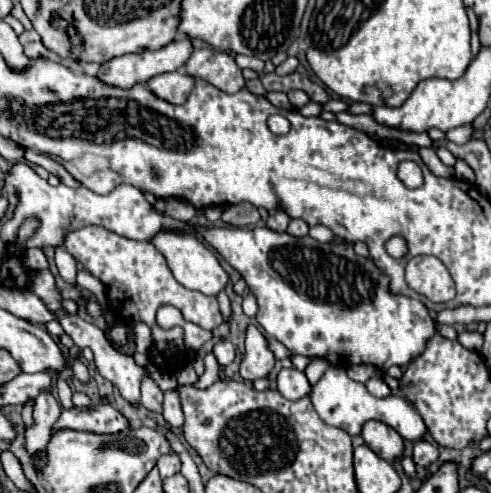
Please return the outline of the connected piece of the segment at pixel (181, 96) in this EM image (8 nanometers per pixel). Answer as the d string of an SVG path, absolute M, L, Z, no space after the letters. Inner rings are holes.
M175 70L175 72L167 72L167 74L159 74L153 76L147 86L163 100L171 102L171 104L183 104L187 100L187 96L191 94L193 86L195 86L195 78L185 74L183 70Z

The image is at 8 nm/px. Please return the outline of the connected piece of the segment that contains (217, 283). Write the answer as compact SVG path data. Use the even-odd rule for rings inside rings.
M159 232L153 240L151 240L159 252L167 258L167 264L173 272L173 276L177 278L179 284L183 284L189 290L197 290L203 292L207 296L217 296L219 292L225 290L227 282L229 282L229 274L225 272L225 268L219 264L219 260L215 258L215 254L211 250L207 250L207 246L195 236L195 234L181 234L181 232Z

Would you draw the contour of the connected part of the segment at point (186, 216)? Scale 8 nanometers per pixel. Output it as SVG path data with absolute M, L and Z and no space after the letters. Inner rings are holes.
M167 198L167 200L157 200L155 208L161 212L161 214L167 214L171 218L177 218L177 220L191 220L197 216L197 208L187 204L185 200L175 200L175 198Z

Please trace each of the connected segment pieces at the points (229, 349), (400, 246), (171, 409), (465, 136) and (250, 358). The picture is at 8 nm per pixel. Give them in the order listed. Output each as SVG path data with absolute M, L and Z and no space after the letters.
M217 342L217 344L213 346L213 352L215 352L217 362L219 362L221 366L231 364L233 358L235 358L235 346L233 346L231 342Z
M403 238L401 240L387 240L385 248L391 256L403 256L407 252L407 242Z
M177 390L165 392L163 400L163 416L165 416L165 421L169 426L183 426L184 414Z
M459 126L459 128L447 130L447 132L445 132L445 138L451 140L451 142L455 142L455 144L467 144L471 132L473 132L471 126Z
M257 326L247 328L247 338L245 338L245 356L241 362L241 376L245 380L257 380L265 378L275 364L275 356L269 350L269 340L261 334Z

